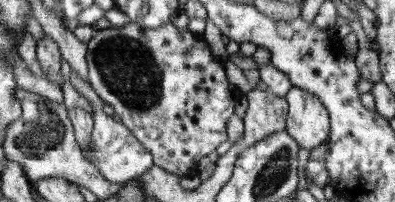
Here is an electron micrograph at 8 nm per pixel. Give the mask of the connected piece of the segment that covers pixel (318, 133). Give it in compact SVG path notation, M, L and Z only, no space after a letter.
M293 86L285 100L289 102L286 132L302 148L313 151L321 147L329 138L326 106L311 93Z

